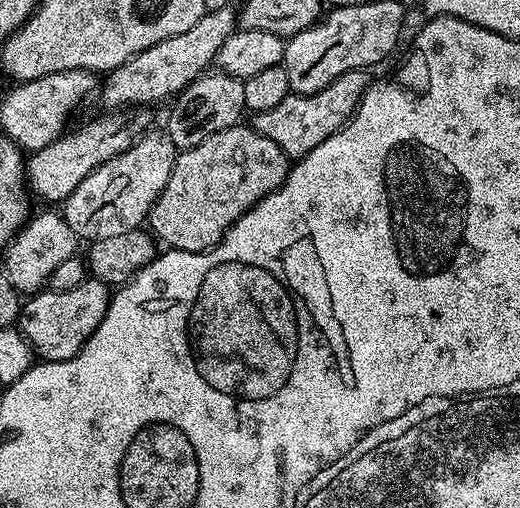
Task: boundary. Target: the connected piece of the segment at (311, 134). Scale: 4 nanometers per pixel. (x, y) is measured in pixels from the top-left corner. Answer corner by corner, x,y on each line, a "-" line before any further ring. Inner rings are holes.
368,69
343,72
327,88
314,94
295,94
290,92
276,108
267,108
267,112
253,114
251,125
257,133
267,136
274,144
279,144
290,160
307,156
311,148
319,148
327,136
339,132
353,117
371,81

